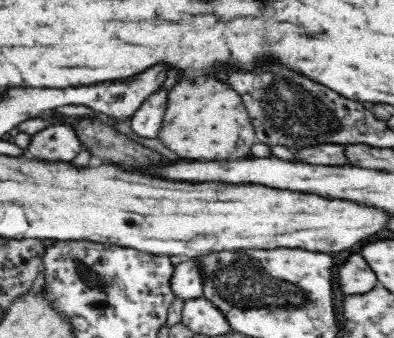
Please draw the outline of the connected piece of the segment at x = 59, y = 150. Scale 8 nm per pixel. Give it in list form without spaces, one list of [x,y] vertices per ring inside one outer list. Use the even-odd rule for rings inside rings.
[[[51,123],[50,126],[34,134],[26,149],[26,154],[34,154],[42,160],[72,161],[84,149],[73,124]]]

